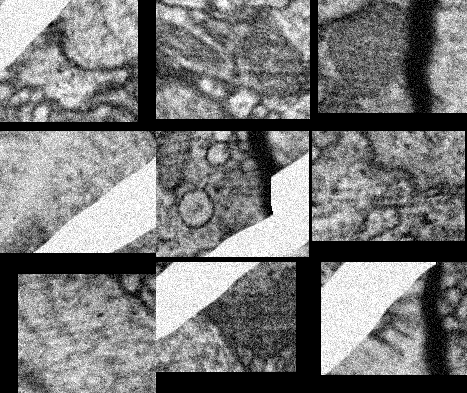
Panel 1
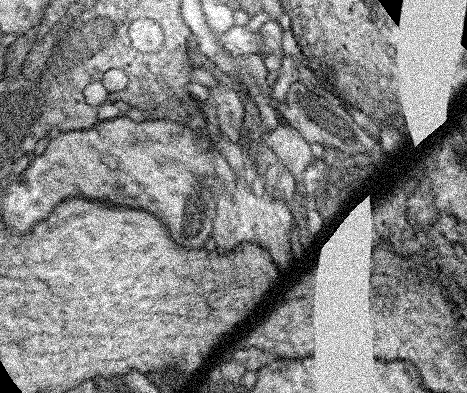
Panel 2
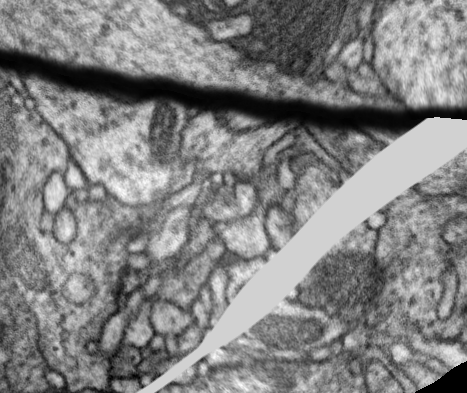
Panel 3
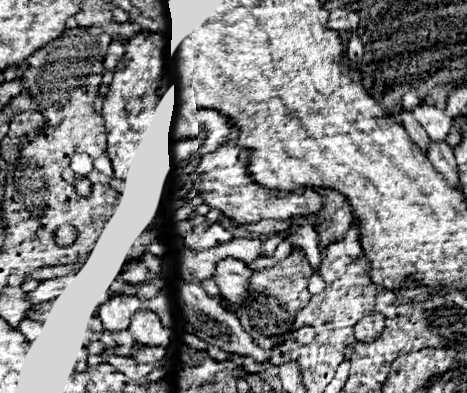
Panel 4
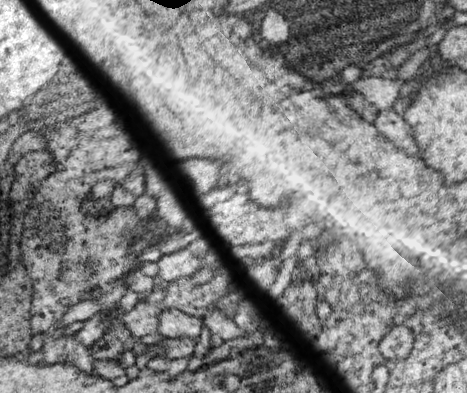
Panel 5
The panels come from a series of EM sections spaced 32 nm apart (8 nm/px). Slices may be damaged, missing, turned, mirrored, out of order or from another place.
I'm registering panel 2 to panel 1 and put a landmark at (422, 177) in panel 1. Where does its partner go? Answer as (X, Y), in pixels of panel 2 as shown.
(413, 263)

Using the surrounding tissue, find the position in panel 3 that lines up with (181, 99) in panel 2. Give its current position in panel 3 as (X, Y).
(128, 231)

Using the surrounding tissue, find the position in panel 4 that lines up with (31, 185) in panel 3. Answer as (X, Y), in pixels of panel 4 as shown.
(62, 147)

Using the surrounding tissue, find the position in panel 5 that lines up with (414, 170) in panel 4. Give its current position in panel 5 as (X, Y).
(362, 137)

